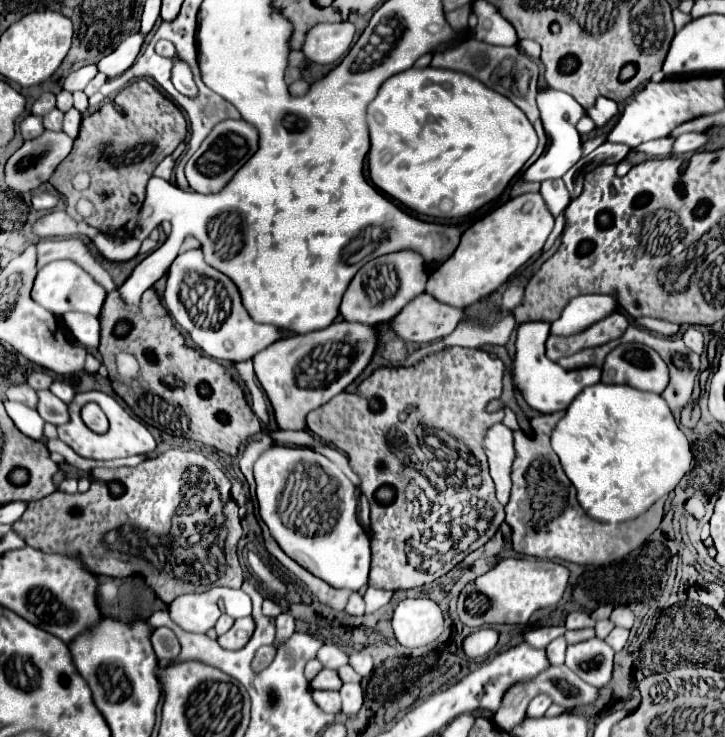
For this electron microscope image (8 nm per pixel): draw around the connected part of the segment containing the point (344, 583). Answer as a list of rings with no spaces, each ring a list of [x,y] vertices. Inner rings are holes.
[[[275,444],[265,450],[255,462],[255,482],[257,482],[257,502],[259,516],[267,524],[271,536],[281,546],[281,550],[309,570],[313,576],[325,580],[335,588],[361,590],[369,576],[369,536],[357,520],[357,496],[355,486],[349,478],[325,456],[303,446],[283,446]],[[297,468],[307,474],[303,478],[299,502],[295,516],[287,522],[279,516],[279,500],[285,490],[289,474]]]

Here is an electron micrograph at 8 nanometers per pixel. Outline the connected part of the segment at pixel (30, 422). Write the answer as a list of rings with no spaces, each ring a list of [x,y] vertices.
[[[5,400],[5,410],[9,414],[9,418],[15,422],[15,426],[27,434],[33,440],[43,440],[43,418],[39,416],[39,412],[35,408],[29,408],[27,404],[21,402],[11,402]]]

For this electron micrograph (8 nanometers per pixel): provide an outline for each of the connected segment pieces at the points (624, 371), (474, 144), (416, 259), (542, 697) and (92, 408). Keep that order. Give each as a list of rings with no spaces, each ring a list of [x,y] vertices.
[[[619,344],[605,358],[601,382],[627,384],[661,394],[669,384],[669,368],[665,360],[645,344]]]
[[[431,66],[391,76],[367,106],[367,124],[371,134],[369,176],[373,172],[375,186],[409,210],[431,218],[469,218],[497,202],[538,144],[533,124],[511,100],[463,72]]]
[[[399,250],[387,256],[379,256],[367,262],[349,284],[343,302],[341,302],[341,316],[345,320],[365,322],[365,324],[383,324],[393,320],[415,296],[425,290],[427,282],[427,264],[423,256],[415,250]]]
[[[539,694],[531,700],[529,708],[527,708],[527,716],[529,718],[539,718],[545,714],[545,710],[551,706],[551,698],[547,694]]]
[[[93,402],[85,404],[81,416],[83,416],[83,422],[85,422],[93,432],[97,432],[97,434],[107,432],[107,428],[109,428],[109,420],[107,420],[105,412],[103,412],[97,404],[93,404]]]

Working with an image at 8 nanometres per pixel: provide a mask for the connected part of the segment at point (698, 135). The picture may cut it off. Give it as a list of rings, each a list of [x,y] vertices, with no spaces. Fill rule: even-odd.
[[[691,132],[691,134],[681,134],[675,140],[673,154],[687,154],[687,152],[697,152],[703,150],[703,146],[709,142],[709,136],[705,132]]]

